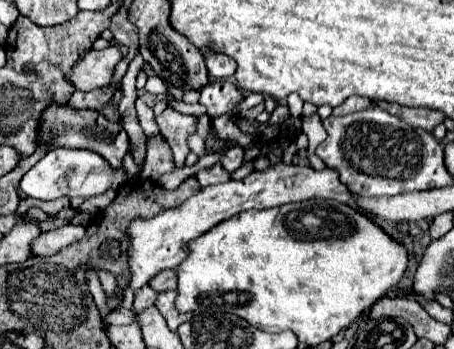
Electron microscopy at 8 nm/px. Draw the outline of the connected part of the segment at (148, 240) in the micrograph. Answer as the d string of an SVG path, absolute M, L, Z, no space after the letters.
M278 163L274 167L268 167L264 171L254 171L248 177L240 181L228 181L220 185L208 185L200 189L196 195L186 199L180 207L164 209L156 213L150 219L136 217L126 227L126 237L130 239L130 245L126 249L128 255L128 269L130 269L130 287L124 290L123 307L131 309L134 301L134 291L144 287L154 275L158 275L164 269L174 269L180 261L186 259L188 247L186 243L190 239L200 237L220 221L248 209L268 209L282 203L292 201L304 201L304 199L332 199L340 203L350 203L352 195L350 191L338 181L338 173L330 167L324 171L314 171L312 167L302 165L286 165Z

